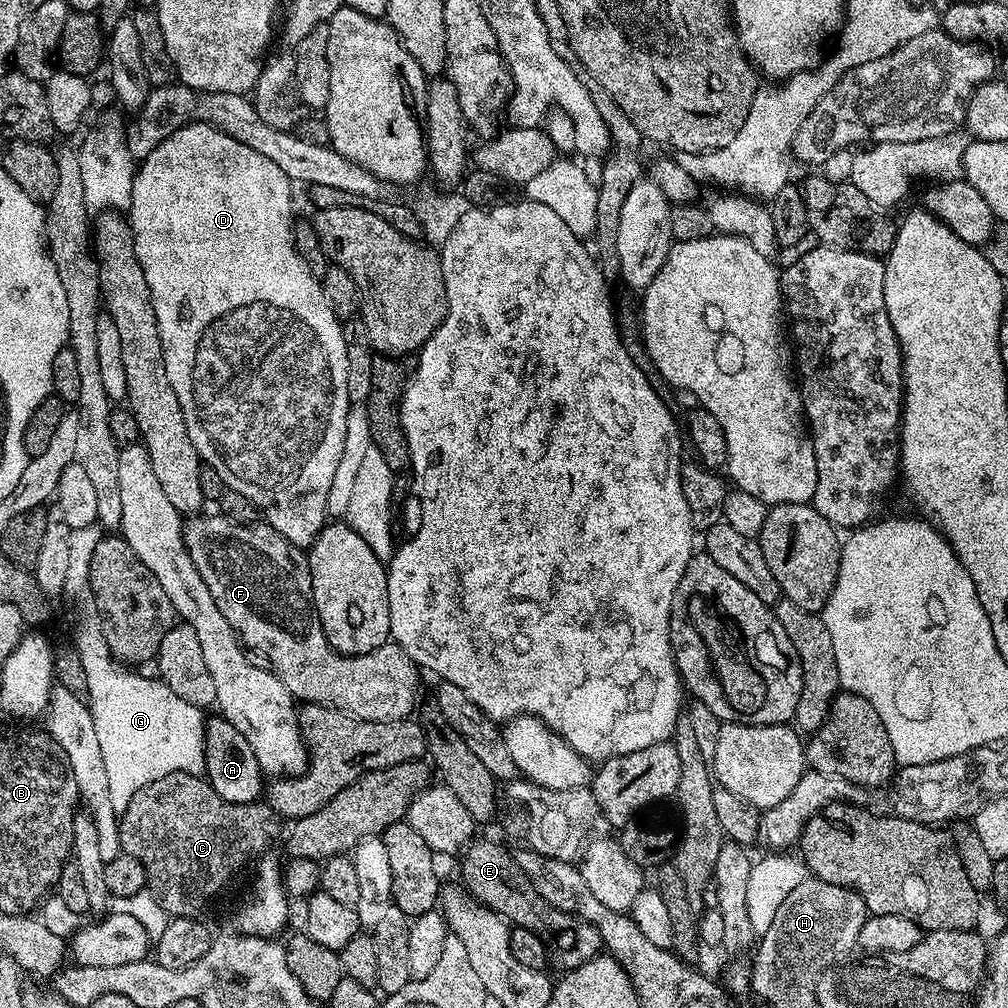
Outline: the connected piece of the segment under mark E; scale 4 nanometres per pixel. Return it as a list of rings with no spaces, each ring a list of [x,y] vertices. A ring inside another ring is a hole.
[[[473,839],[464,849],[460,860],[460,876],[463,887],[478,904],[484,905],[509,925],[525,928],[538,934],[548,947],[548,964],[551,967],[567,970],[582,966],[587,960],[601,955],[600,935],[593,924],[566,914],[546,902],[530,882],[530,878],[518,866],[515,855],[507,852],[500,844],[492,840]],[[464,879],[464,880],[463,880]]]

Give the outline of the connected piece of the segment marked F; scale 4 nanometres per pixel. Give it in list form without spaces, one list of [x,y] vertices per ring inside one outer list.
[[[213,514],[213,516],[204,515],[193,515],[189,519],[192,521],[187,521],[184,524],[184,545],[190,554],[190,562],[194,562],[194,566],[198,569],[198,574],[202,574],[202,582],[206,582],[206,586],[218,606],[218,610],[222,610],[222,614],[226,614],[226,622],[230,622],[230,626],[240,638],[240,643],[243,644],[245,652],[248,653],[250,659],[259,668],[264,668],[270,674],[277,676],[282,682],[282,686],[286,686],[288,693],[297,701],[310,704],[324,704],[327,708],[337,708],[340,712],[345,712],[348,716],[353,716],[355,720],[394,722],[395,720],[407,720],[417,711],[418,703],[416,704],[416,695],[420,692],[420,675],[422,675],[422,672],[418,665],[410,658],[410,654],[406,654],[406,650],[402,650],[400,644],[389,642],[378,646],[378,650],[370,650],[370,654],[362,654],[361,656],[343,656],[340,652],[335,652],[330,646],[330,642],[322,630],[320,619],[316,613],[316,607],[312,601],[312,579],[310,578],[308,557],[305,549],[297,548],[295,544],[291,544],[285,536],[269,528],[267,523],[235,524],[219,514]]]

